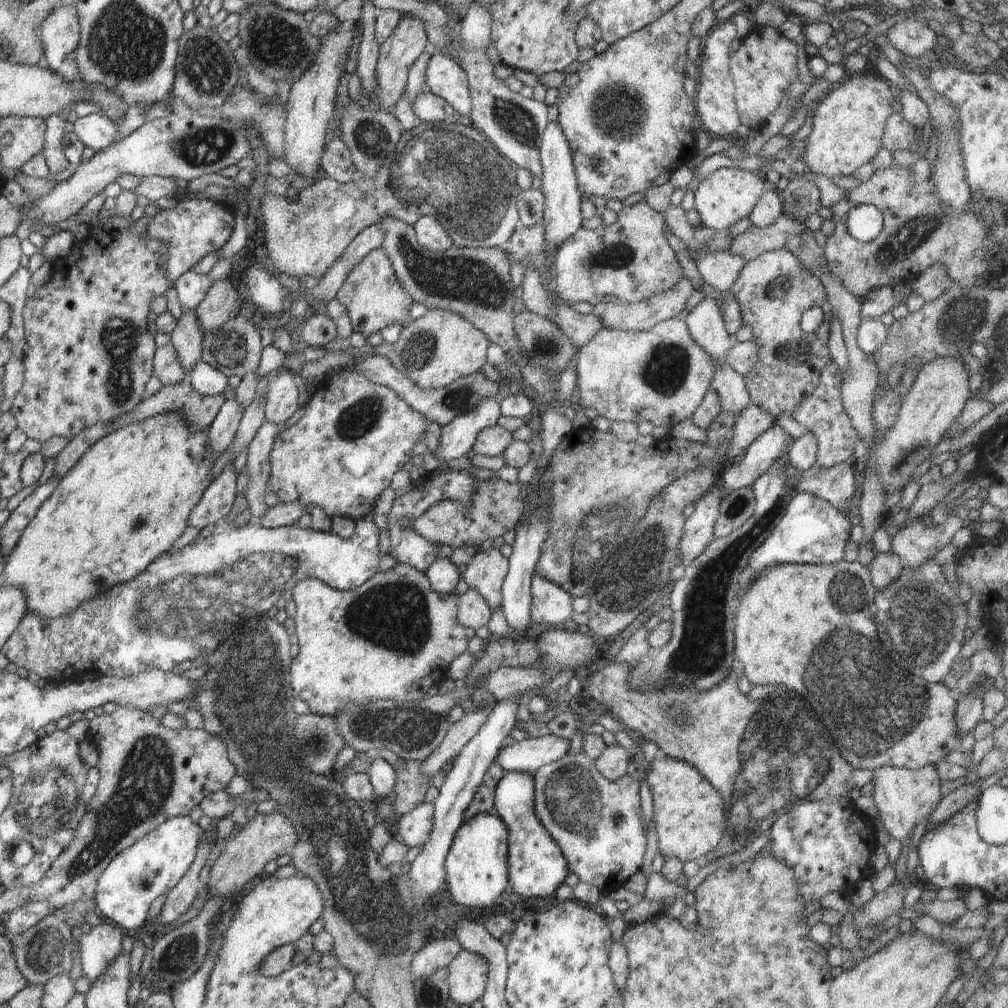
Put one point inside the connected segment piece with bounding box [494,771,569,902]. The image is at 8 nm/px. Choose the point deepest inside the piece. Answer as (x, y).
(536, 866)

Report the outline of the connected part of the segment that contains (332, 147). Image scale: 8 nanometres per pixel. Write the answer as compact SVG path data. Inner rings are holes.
M333 138L325 145L320 166L326 176L337 180L339 183L349 183L359 177L358 170L351 159L350 149L342 139Z

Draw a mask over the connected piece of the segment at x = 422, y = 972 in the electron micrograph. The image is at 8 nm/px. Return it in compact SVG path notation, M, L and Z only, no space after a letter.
M454 935L429 939L411 960L411 982L415 983L415 980L427 978L435 970L446 969L462 949Z

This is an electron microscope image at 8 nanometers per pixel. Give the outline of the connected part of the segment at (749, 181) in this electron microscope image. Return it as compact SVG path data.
M733 167L719 168L699 182L698 188L694 191L695 209L704 226L714 230L737 231L740 228L738 220L749 216L768 187L770 186L764 181L762 173Z

